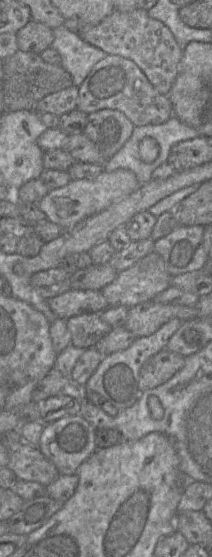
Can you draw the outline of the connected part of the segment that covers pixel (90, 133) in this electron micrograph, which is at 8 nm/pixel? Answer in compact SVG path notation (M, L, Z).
M103 109L88 114L83 134L96 144L108 160L122 149L134 128L133 123L121 111Z

